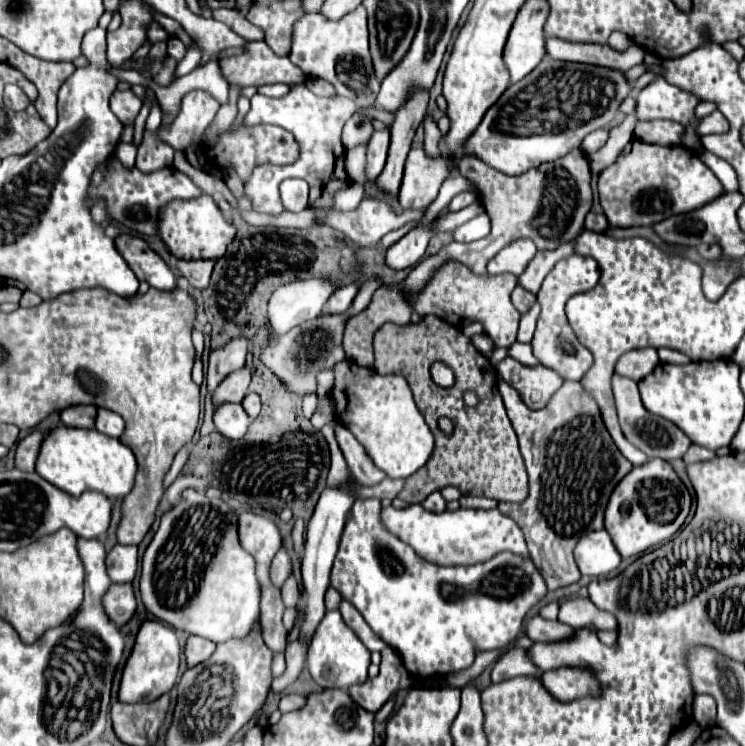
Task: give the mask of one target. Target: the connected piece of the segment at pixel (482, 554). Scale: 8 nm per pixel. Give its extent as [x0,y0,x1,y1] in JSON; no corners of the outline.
[382,505,528,565]

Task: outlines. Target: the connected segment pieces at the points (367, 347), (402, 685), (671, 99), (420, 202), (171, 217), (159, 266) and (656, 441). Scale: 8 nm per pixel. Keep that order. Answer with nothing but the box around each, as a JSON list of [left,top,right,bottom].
[[342,285,416,367],[348,647,412,713],[636,75,698,125],[398,149,450,211],[158,195,236,259],[116,233,180,291],[612,375,692,461]]

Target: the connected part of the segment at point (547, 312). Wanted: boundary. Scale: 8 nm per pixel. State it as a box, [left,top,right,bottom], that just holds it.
[530,255,600,381]

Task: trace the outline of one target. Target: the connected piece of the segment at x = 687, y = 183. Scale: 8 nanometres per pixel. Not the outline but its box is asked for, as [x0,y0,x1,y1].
[598,139,724,227]

